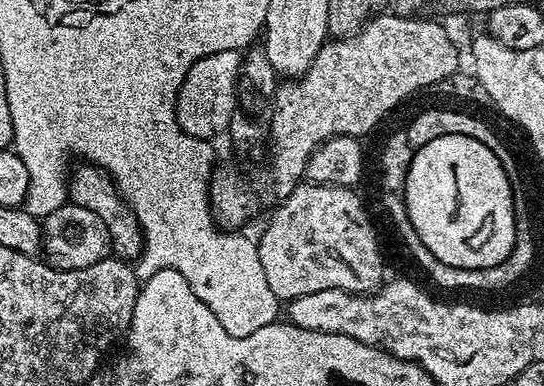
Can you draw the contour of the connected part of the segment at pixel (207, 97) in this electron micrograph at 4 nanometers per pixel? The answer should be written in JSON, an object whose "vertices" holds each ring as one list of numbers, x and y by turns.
{"vertices":[[224,50,200,58,193,64,183,81,176,101,176,120,188,136,196,139,212,140,229,129,232,115,238,108,238,81,242,67,242,54,235,50]]}

